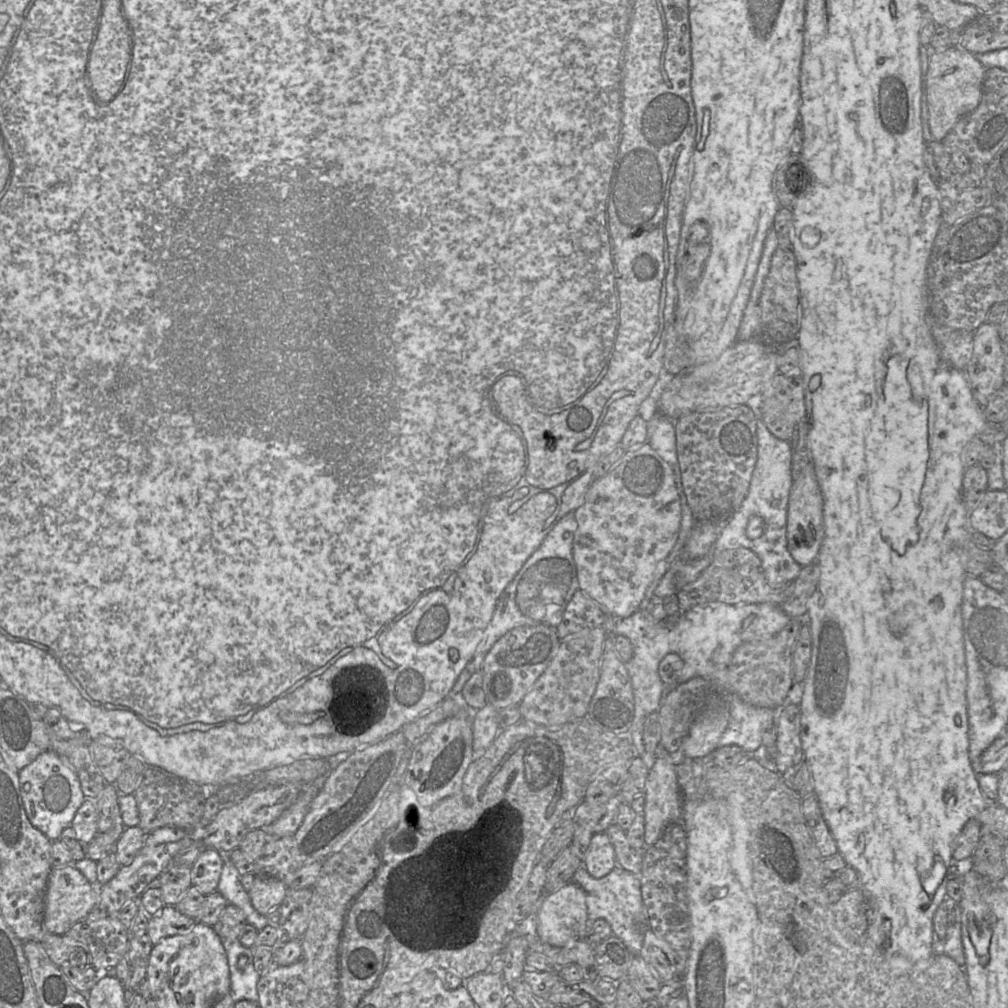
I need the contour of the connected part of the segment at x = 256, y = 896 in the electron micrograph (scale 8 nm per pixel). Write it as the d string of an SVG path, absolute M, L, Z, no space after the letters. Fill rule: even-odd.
M255 875L249 897L253 907L262 915L266 915L274 907L280 906L287 892L287 886L280 880Z

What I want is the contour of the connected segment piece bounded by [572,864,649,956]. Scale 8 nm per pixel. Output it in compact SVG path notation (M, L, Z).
M616 864L606 876L595 879L582 865L575 872L572 882L585 892L588 919L606 920L611 926L612 935L621 939L634 956L639 955L648 930L649 918L642 899L640 878Z

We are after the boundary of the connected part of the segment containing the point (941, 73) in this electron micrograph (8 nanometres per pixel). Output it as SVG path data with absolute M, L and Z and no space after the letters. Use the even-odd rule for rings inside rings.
M961 47L932 51L928 72L929 125L936 141L942 141L961 117L979 106L985 75L986 68L977 57Z

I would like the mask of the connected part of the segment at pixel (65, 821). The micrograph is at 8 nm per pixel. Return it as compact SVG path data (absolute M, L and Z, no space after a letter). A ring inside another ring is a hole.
M52 750L38 755L19 772L21 798L31 824L51 841L59 840L62 831L71 826L76 812L86 799L74 767Z

